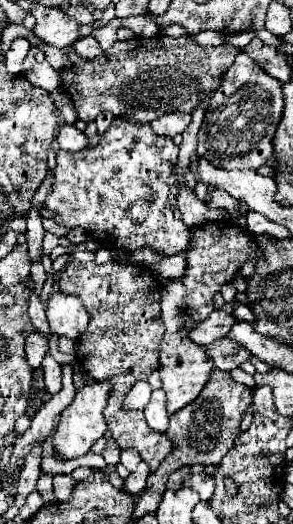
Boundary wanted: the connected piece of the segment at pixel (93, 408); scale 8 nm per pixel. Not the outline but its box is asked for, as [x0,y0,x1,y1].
[53,383,111,461]

